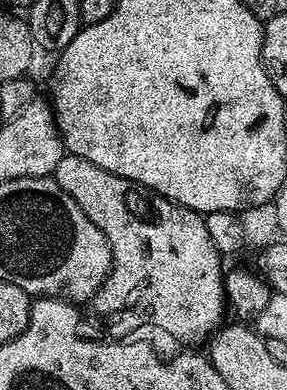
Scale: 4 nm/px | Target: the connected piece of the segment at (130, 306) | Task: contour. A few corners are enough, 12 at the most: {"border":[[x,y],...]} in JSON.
{"border":[[82,156],[56,183],[112,249],[90,307],[207,343],[225,321],[204,215]]}

